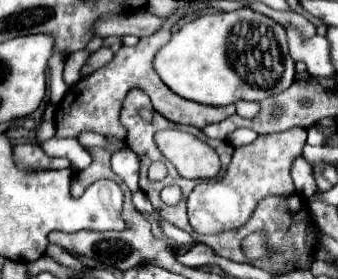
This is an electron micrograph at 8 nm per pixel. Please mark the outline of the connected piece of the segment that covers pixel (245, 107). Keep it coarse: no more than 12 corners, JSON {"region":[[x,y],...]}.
{"region":[[237,102],[237,114],[243,118],[253,118],[259,104]]}

